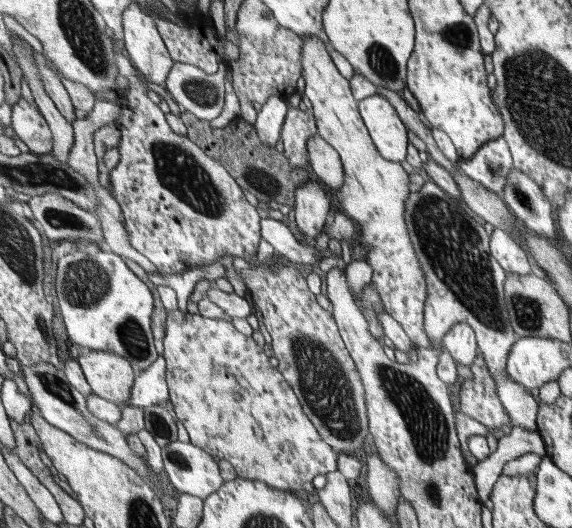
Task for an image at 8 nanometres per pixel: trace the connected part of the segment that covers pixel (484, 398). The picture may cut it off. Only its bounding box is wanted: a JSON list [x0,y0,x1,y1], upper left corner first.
[458,356,510,431]

